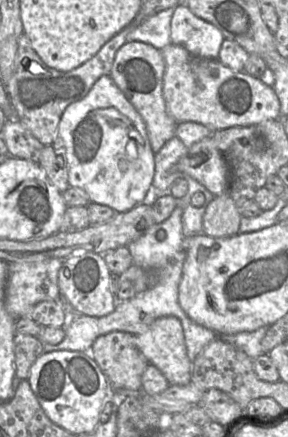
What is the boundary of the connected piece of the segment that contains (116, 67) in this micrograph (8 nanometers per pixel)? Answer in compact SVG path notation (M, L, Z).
M126 42L116 53L109 76L116 86L123 92L129 102L143 118L150 141L151 148L157 153L164 144L176 136L177 122L168 114L163 97L163 77L165 62L161 51L142 42Z

